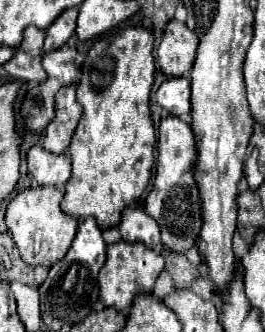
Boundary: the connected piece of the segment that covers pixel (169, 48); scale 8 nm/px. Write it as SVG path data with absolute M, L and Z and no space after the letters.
M171 20L157 48L157 62L163 74L169 78L187 76L193 68L197 44L197 36L183 22Z

